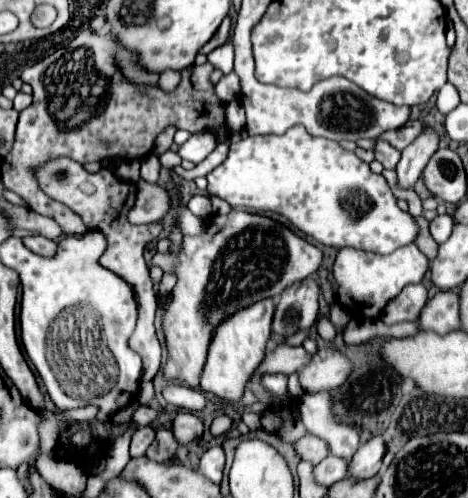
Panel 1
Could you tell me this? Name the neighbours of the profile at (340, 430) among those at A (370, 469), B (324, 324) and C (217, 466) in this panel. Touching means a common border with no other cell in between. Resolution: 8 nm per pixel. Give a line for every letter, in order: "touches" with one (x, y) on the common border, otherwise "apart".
A: touches (354, 453)
B: apart
C: apart

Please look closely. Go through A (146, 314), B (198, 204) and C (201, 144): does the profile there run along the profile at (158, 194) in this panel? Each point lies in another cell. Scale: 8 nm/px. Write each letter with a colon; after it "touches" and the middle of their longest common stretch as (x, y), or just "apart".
A: touches (131, 209)
B: apart
C: apart

